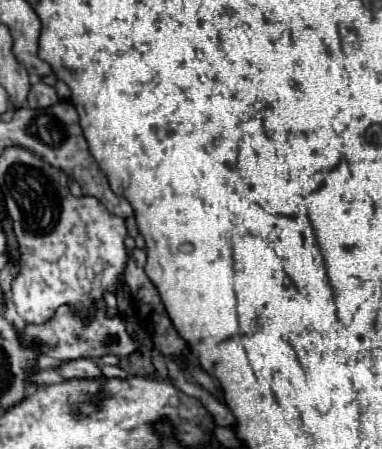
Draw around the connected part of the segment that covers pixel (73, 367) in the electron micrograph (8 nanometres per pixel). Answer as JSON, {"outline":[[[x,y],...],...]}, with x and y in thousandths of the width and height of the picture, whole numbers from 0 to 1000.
{"outline":[[[207,797],[207,802],[165,806],[149,820],[149,829],[165,833],[170,842],[217,842],[217,846],[249,846],[249,842],[270,837],[259,811],[249,802],[238,802],[238,797]]]}

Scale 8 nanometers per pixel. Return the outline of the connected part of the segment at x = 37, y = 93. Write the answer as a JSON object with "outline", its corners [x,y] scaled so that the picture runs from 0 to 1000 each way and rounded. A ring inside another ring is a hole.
{"outline":[[[97,183],[81,192],[76,214],[71,214],[71,232],[81,241],[128,241],[134,232],[149,232],[154,218],[144,209],[144,196],[123,192],[118,183]]]}

